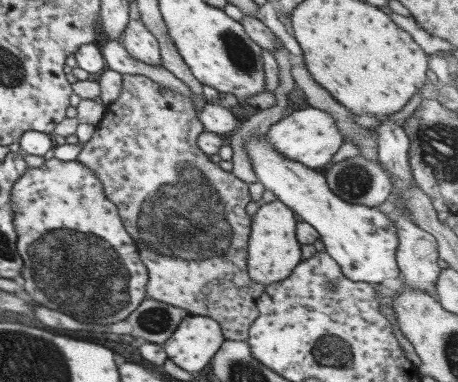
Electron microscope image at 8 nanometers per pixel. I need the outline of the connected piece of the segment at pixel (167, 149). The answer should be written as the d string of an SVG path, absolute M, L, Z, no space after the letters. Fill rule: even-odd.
M121 74L121 88L118 97L105 105L104 115L101 120L96 123L94 132L90 139L83 143L81 150L78 152L76 161L79 161L83 166L91 169L96 179L101 183L103 194L106 199L112 202L117 207L118 215L120 216L123 228L129 233L129 236L136 241L144 241L146 247L152 251L144 251L138 253L140 261L146 265L148 269L148 283L146 283L146 297L154 299L154 301L162 301L168 305L185 309L189 315L206 316L218 322L223 337L226 340L246 341L248 337L249 325L257 316L255 301L263 294L265 285L257 284L250 281L247 275L246 255L247 241L249 238L251 217L246 214L244 207L246 203L251 201L248 191L248 184L238 179L232 172L223 171L218 164L214 164L208 156L205 156L196 145L197 137L203 132L203 125L197 118L197 111L194 109L193 103L188 97L184 97L181 93L175 93L165 87L144 77L143 75L124 75ZM154 223L168 223L168 225L160 225L160 231L154 231Z

